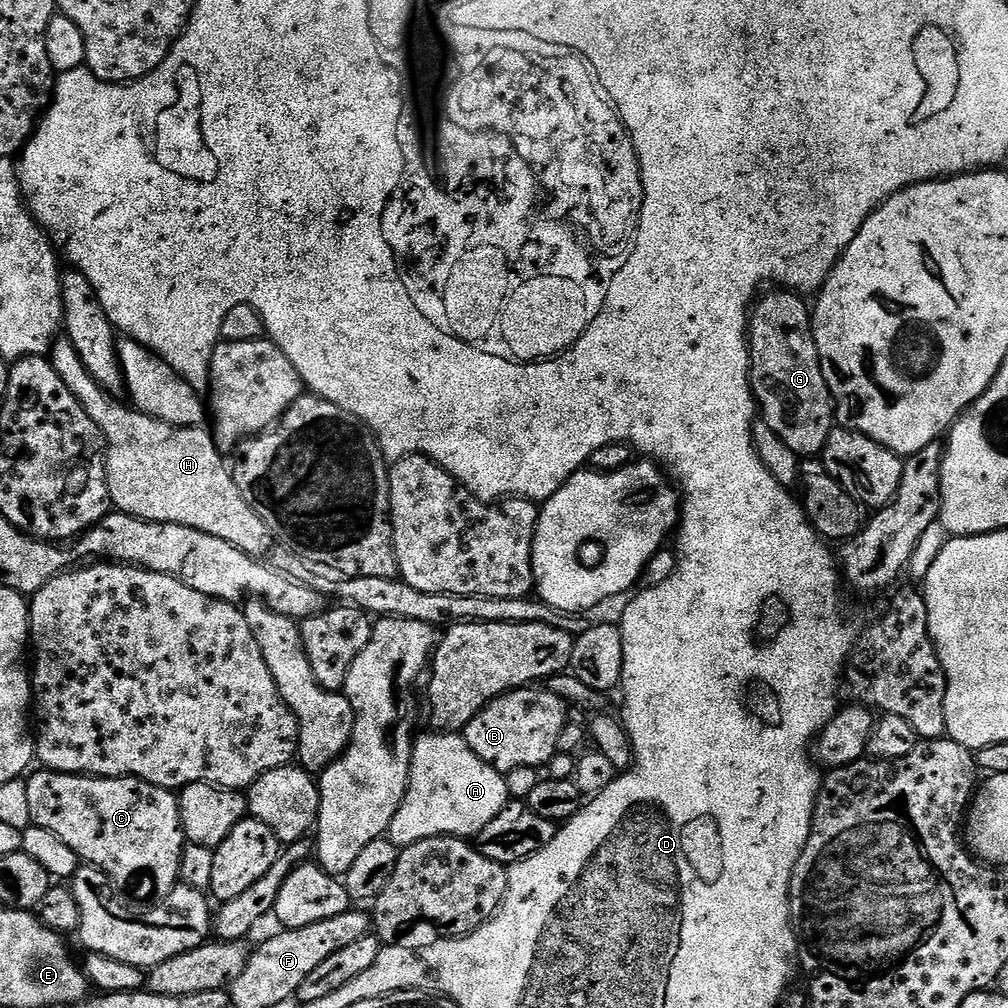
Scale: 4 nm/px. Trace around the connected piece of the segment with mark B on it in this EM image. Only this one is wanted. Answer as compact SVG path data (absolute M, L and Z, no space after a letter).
M544 686L516 688L495 696L462 730L464 741L494 770L508 773L519 768L543 769L558 755L558 738L569 723L569 705Z

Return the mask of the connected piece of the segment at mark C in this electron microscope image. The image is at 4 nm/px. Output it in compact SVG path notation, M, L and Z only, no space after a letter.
M33 771L26 780L31 823L35 827L54 830L54 834L58 834L58 838L62 838L85 865L105 872L117 889L133 901L159 902L177 888L181 883L180 866L184 863L186 841L180 801L173 789L154 786L133 776L75 776L39 771Z

